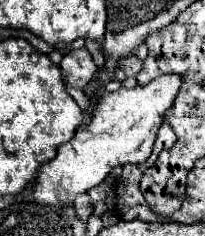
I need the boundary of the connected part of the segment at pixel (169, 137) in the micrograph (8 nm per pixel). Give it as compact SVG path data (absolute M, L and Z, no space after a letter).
M165 121L165 123L162 123L157 133L157 143L155 143L155 151L153 151L151 159L149 159L147 163L143 163L143 169L145 169L145 167L149 167L149 165L153 165L155 157L159 155L159 151L161 151L161 149L167 149L167 147L171 147L173 143L175 143L175 133L173 133L171 125L169 125L169 123Z

